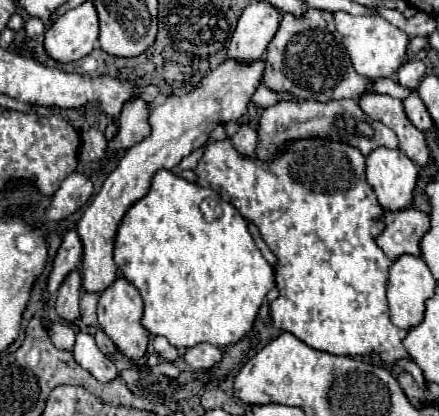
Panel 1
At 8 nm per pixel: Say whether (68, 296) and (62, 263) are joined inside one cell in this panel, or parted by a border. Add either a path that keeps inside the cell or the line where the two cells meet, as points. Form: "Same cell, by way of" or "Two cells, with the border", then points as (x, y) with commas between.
Two cells, with the border (53, 299), (55, 298), (58, 289), (61, 287), (63, 280), (65, 280), (65, 278), (67, 277), (67, 274), (70, 274), (72, 271), (79, 270)

